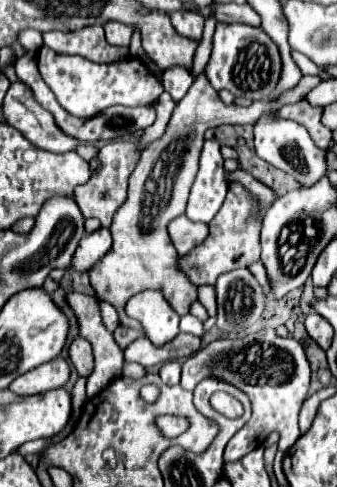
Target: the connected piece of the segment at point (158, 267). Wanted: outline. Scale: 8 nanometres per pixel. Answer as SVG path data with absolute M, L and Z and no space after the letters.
M205 74L195 78L187 96L181 102L177 102L177 108L173 110L165 134L143 148L141 160L129 178L129 196L121 204L119 212L115 212L111 224L113 246L101 258L101 262L93 266L93 270L89 272L91 286L95 288L101 300L111 302L111 306L115 306L115 310L119 312L121 326L135 330L141 328L137 320L131 320L125 314L125 304L133 294L139 294L143 290L161 290L165 300L179 316L189 314L191 302L197 300L197 286L193 286L193 282L189 282L189 278L181 274L179 254L169 238L167 224L185 212L187 196L199 168L199 154L203 148L205 130L221 124L255 124L257 118L265 110L269 110L269 106L277 108L283 104L293 104L297 100L303 100L305 94L311 88L315 88L319 82L321 82L319 76L303 76L301 82L295 86L295 90L287 92L285 98L281 98L279 102L275 104L253 102L251 106L243 108L243 106L225 106L219 94L209 86Z

